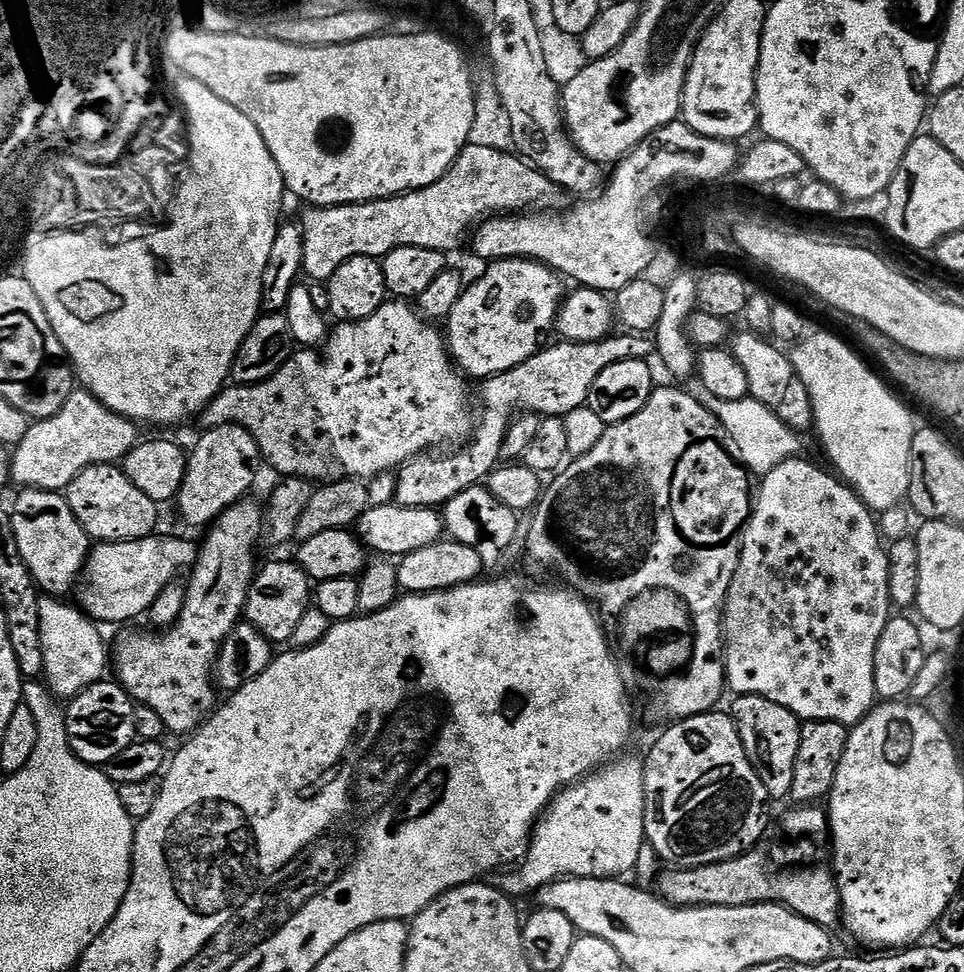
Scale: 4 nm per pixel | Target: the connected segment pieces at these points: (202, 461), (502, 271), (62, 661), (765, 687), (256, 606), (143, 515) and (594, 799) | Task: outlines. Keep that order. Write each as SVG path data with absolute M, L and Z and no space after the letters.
M227 424L217 428L207 429L203 433L204 437L193 446L192 452L187 453L188 465L186 466L186 478L180 487L180 493L176 495L175 507L180 507L180 516L188 524L211 525L212 521L230 507L237 504L239 500L245 499L252 488L252 483L256 480L256 467L262 464L260 447L254 437L242 426L237 424Z
M493 260L478 281L469 283L450 310L446 319L446 343L452 363L465 377L477 376L483 382L490 376L497 376L506 370L514 370L526 358L530 358L542 347L540 332L551 329L560 312L561 303L566 295L565 281L537 260Z
M45 595L40 601L40 637L46 687L57 698L71 698L92 684L105 679L110 668L110 648L104 645L101 625L79 607L64 604L63 599Z
M793 458L782 462L759 481L752 505L752 517L744 525L742 533L740 565L730 582L728 597L724 599L722 623L726 649L726 684L731 691L733 688L736 696L761 696L770 702L778 702L778 706L790 710L802 722L833 720L845 726L855 726L867 718L878 700L874 686L874 650L878 646L878 638L882 638L882 630L886 630L886 622L890 619L888 554L882 543L877 521L868 505L831 471L823 472L818 465L804 459Z
M276 560L265 568L263 565L257 571L244 603L243 619L255 626L264 637L272 641L273 645L284 646L291 641L294 630L310 607L313 596L313 581L308 579L299 563L292 561L291 564L288 560Z
M95 464L86 470L82 470L74 478L74 482L66 490L70 510L78 518L78 522L88 531L89 537L96 542L107 542L110 540L141 540L143 536L153 535L156 528L156 512L158 506L130 478L126 478L123 467L116 464Z
M628 755L600 765L595 772L588 773L552 799L544 815L536 821L522 863L515 870L500 874L505 876L495 877L494 887L499 892L517 898L527 892L535 894L542 886L570 876L599 880L620 878L639 862L640 851L646 848L644 760Z

